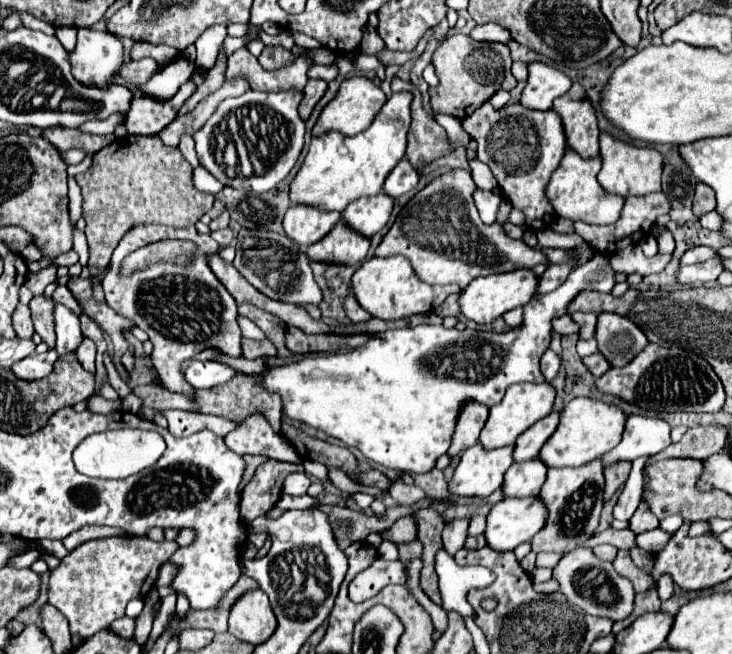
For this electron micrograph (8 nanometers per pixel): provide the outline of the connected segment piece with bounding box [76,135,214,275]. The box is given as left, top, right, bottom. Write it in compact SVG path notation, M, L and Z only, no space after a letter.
M126 135L116 139L116 143L104 147L94 155L92 167L76 175L76 183L82 189L82 217L86 219L86 237L90 245L88 269L92 275L104 271L110 263L112 251L120 243L126 231L130 231L136 223L166 223L174 227L194 225L204 213L210 211L214 203L214 195L204 195L192 187L192 167L182 157L176 147L164 147L156 135L150 137L134 137Z

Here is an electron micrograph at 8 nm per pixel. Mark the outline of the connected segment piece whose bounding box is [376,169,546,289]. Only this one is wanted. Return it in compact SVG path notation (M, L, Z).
M456 169L436 177L400 211L390 231L376 247L376 255L402 255L410 259L416 275L422 281L430 285L456 283L462 289L476 277L524 267L532 269L534 265L544 263L546 257L538 249L528 247L524 241L510 239L498 223L484 225L480 221L472 197L474 191L476 185L470 171Z

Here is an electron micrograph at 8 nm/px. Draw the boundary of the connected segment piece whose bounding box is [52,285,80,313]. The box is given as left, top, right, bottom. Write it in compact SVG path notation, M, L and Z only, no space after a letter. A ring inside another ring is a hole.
M58 285L58 289L54 291L52 299L54 299L56 303L62 303L62 305L66 305L66 307L68 307L70 311L76 311L76 313L80 313L80 307L78 307L78 301L74 299L74 295L70 293L70 289L68 289L66 285Z

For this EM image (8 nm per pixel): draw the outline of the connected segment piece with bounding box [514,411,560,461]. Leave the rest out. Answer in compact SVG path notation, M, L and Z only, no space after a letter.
M550 413L544 419L536 421L536 425L532 425L528 431L524 431L524 435L520 435L520 439L516 439L516 449L514 449L514 461L528 461L534 459L542 445L550 439L550 435L556 431L560 421L560 413Z

